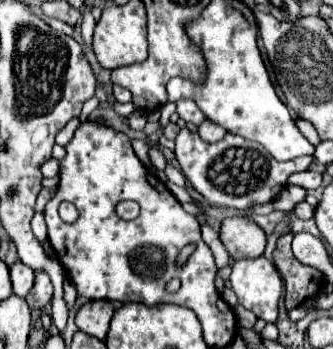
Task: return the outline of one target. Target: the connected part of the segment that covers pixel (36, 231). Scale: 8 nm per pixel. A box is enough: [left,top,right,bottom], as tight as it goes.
[31,213,47,241]

